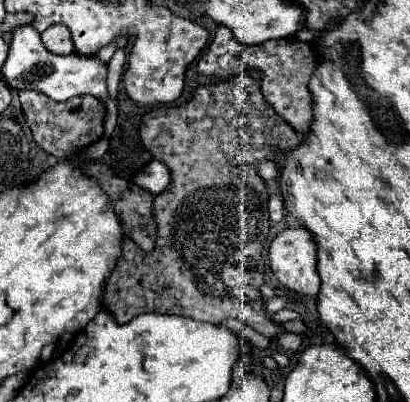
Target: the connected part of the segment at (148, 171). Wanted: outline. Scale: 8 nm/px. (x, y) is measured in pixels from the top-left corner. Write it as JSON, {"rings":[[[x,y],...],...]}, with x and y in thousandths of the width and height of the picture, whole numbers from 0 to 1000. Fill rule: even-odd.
{"rings":[[[371,398],[371,403],[327,443],[327,453],[332,453],[341,468],[380,483],[380,478],[395,478],[395,473],[415,458],[415,428],[410,428],[410,418],[405,418],[395,403]]]}

